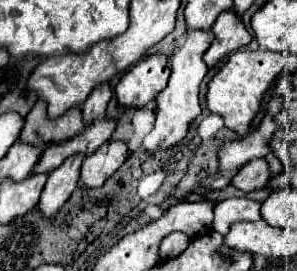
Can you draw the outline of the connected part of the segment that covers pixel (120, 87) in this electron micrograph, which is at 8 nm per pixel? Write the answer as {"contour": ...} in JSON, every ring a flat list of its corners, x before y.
{"contour":[[164,55,146,57,142,63,136,63,132,69,128,69,126,75,120,79,120,83,116,85,118,107,132,109,132,111,146,107,168,85,168,77,170,77,170,67,168,67,168,59]]}

